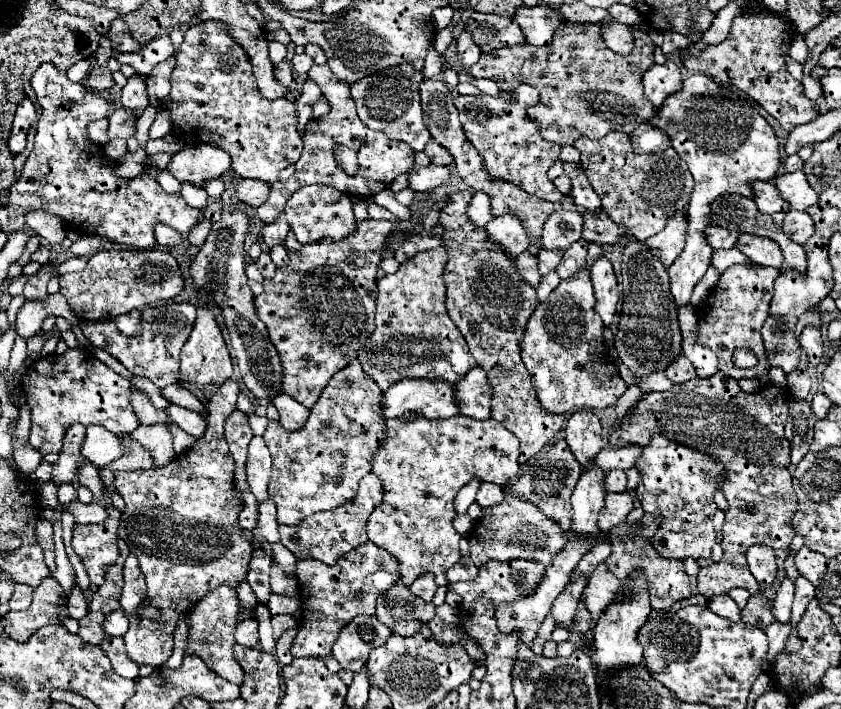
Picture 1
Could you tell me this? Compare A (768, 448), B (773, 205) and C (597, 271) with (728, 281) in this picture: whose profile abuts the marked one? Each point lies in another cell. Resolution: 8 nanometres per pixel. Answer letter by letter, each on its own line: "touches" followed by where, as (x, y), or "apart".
A: touches (727, 375)
B: apart
C: apart

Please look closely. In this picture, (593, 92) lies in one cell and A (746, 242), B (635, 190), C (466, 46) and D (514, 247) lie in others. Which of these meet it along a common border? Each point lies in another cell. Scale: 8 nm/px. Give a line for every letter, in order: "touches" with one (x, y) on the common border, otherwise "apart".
A: apart
B: touches (600, 138)
C: touches (476, 62)
D: apart

